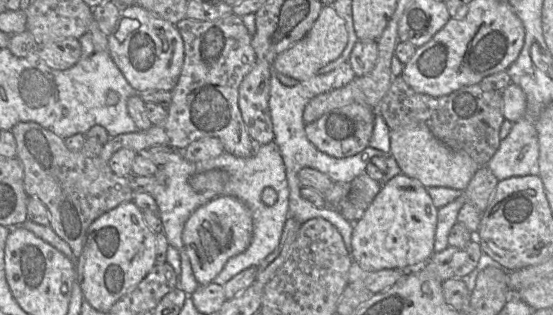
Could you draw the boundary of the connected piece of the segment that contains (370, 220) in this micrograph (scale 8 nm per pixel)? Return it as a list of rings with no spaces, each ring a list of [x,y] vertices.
[[[400,173],[382,187],[364,215],[354,222],[352,259],[366,271],[400,269],[408,272],[425,264],[434,253],[438,208],[417,179]]]

